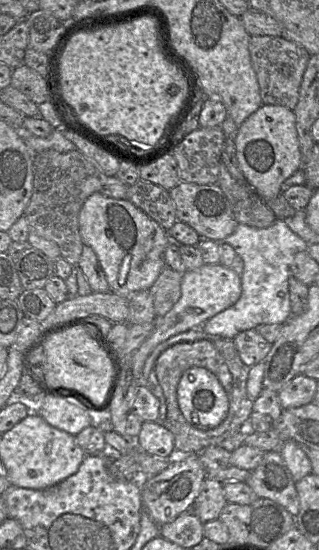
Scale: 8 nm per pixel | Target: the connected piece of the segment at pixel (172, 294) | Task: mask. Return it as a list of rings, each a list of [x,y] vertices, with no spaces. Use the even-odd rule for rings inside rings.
[[[165,266],[149,289],[156,317],[165,316],[181,296],[182,273]]]

